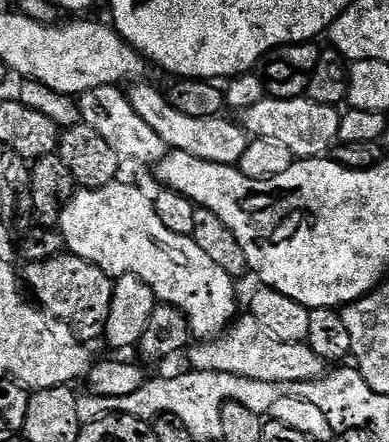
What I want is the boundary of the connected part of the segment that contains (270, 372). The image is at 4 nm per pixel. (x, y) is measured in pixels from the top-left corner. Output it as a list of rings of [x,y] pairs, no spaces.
[[[242,314],[234,323],[211,342],[202,342],[191,347],[188,357],[195,369],[200,372],[223,372],[244,378],[248,382],[254,380],[258,384],[298,384],[301,380],[321,381],[322,375],[328,371],[326,361],[316,358],[306,343],[280,343],[266,333],[264,328],[256,322],[256,318],[249,314]]]

